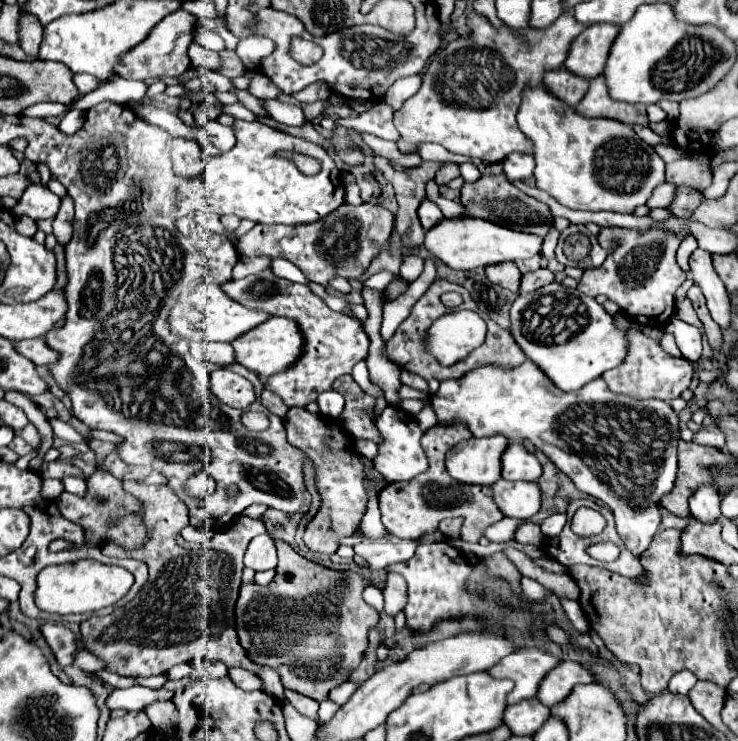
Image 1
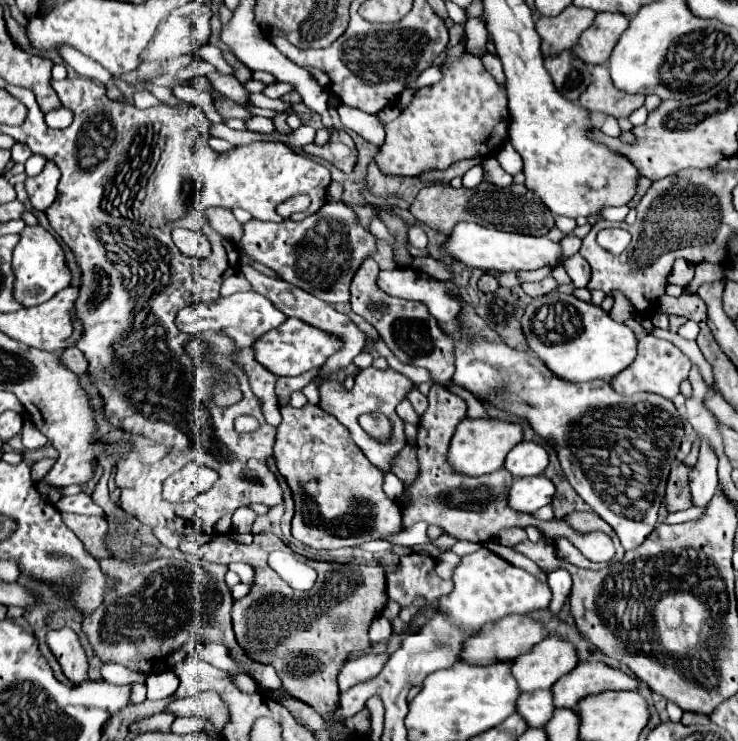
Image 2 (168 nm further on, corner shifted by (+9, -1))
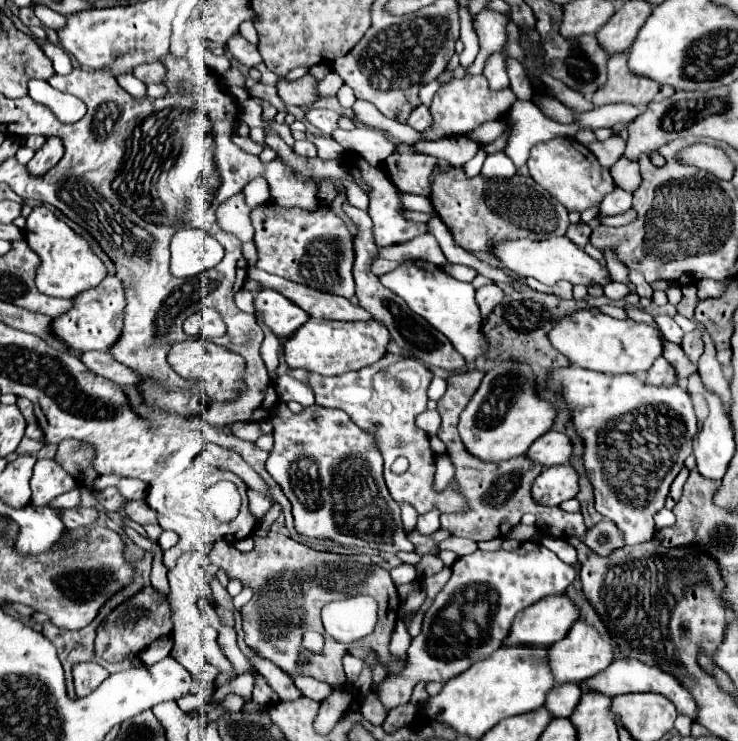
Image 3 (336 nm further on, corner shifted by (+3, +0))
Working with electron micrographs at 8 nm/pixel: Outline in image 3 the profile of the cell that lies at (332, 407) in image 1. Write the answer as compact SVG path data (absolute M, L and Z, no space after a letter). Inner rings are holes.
M278 376L278 380L274 382L274 388L278 392L278 398L284 402L298 402L304 408L308 408L310 404L314 404L314 394L310 388L306 388L304 382L292 378L292 376Z

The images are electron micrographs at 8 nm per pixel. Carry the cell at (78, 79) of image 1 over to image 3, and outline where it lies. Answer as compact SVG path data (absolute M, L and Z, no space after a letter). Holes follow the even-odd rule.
M42 42L40 46L42 46L42 52L52 60L54 70L56 70L58 74L70 74L70 72L72 72L70 58L68 58L68 54L66 54L62 48L58 48L58 46L50 44L50 42Z

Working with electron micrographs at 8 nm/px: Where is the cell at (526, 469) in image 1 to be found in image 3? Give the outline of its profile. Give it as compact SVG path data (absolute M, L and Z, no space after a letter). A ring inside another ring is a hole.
M550 430L530 446L526 456L542 466L566 464L572 456L572 440L568 434Z

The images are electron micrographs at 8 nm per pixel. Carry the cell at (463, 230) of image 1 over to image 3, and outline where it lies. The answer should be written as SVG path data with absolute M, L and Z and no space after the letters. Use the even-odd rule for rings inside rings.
M566 236L562 238L550 238L542 242L532 242L528 238L524 240L506 240L498 242L492 252L520 278L536 278L542 284L556 284L560 280L568 280L570 284L582 284L582 286L606 286L612 282L610 272L598 264L594 258L590 258L582 248L578 248L574 242L570 242Z

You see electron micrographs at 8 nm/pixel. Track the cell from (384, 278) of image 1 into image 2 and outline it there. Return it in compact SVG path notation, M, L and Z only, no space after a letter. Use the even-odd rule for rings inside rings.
M395 267L391 270L381 270L378 275L378 287L392 295L412 301L422 301L428 305L428 311L438 319L440 327L448 335L456 335L456 373L452 377L454 385L470 389L476 399L490 401L500 411L508 411L520 419L524 419L538 437L550 439L556 447L556 455L560 459L560 467L576 489L576 493L596 511L618 535L620 543L628 549L628 545L638 545L650 535L656 527L658 509L662 505L666 479L670 467L676 459L676 451L680 449L680 441L684 437L684 425L672 401L654 395L654 393L636 393L632 397L618 395L608 381L588 381L588 383L566 383L552 375L548 367L528 351L514 351L502 343L488 343L476 337L476 343L464 343L464 337L458 331L458 313L460 305L448 293L456 293L454 283L440 283L438 279L411 268Z

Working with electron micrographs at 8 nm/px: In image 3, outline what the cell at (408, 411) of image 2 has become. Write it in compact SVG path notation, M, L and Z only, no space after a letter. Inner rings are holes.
M426 410L422 416L418 416L418 426L428 434L436 436L440 430L440 414L436 410Z

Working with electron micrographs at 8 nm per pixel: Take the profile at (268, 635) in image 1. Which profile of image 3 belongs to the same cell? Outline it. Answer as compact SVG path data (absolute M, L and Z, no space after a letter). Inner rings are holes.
M270 532L268 538L260 536L252 538L256 544L252 552L244 554L238 552L228 542L216 542L210 552L210 558L218 568L226 572L228 578L240 580L242 586L250 586L254 592L250 602L242 606L242 628L246 634L246 644L258 656L274 662L280 670L284 670L290 676L304 674L320 682L326 682L330 686L344 684L342 658L348 652L350 644L340 644L330 634L326 634L320 620L320 610L322 606L334 600L344 600L356 594L370 594L378 602L378 624L376 630L362 640L362 646L372 648L380 656L380 660L388 664L390 668L388 674L398 674L398 670L406 664L406 660L392 658L388 644L394 632L394 624L398 620L400 596L398 590L394 588L388 570L376 566L364 554L342 556L332 552L318 552L278 532ZM298 580L304 580L300 592L298 592ZM306 630L316 630L324 636L324 650L320 654L302 648L300 642Z

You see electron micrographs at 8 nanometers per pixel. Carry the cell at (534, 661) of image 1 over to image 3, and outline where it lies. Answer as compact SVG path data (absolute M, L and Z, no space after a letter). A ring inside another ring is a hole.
M578 620L566 638L562 638L560 642L550 646L550 668L554 672L554 678L558 684L566 684L566 682L574 682L580 684L584 678L592 678L594 674L606 670L606 666L610 666L610 662L614 660L614 648L610 642L602 640L598 630L582 620Z

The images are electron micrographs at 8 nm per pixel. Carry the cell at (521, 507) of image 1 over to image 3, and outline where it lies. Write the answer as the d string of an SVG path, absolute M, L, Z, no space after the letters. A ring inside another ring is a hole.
M572 466L544 468L532 486L536 502L546 506L558 506L564 500L576 498L578 494L578 472Z

